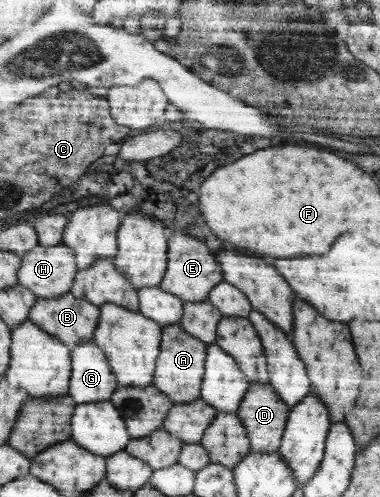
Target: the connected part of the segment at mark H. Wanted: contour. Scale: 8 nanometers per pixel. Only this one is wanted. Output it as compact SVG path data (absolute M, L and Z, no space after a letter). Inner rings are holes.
M39 245L21 258L17 283L30 289L38 299L54 299L71 291L77 275L75 251L70 246Z

